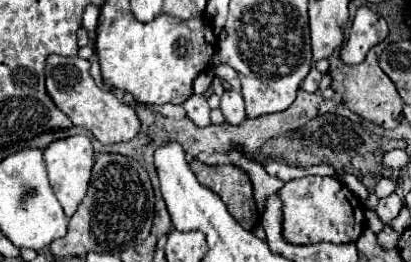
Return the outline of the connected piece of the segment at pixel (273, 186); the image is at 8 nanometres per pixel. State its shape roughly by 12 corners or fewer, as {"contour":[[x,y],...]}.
{"contour":[[229,151],[229,161],[249,175],[255,201],[263,211],[267,195],[285,183],[267,175],[257,161],[239,151]]}

